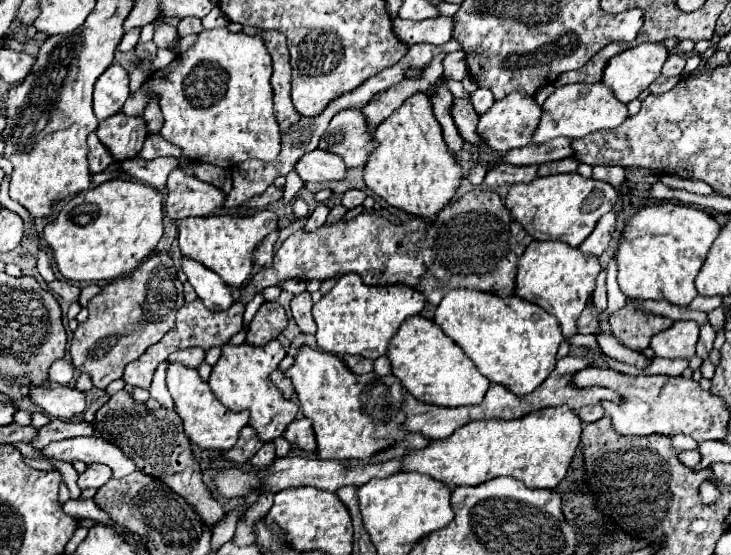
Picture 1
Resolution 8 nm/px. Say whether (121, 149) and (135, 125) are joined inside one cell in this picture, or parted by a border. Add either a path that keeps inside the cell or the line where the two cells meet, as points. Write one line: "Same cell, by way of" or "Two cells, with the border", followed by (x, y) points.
Same cell, by way of (125, 133)

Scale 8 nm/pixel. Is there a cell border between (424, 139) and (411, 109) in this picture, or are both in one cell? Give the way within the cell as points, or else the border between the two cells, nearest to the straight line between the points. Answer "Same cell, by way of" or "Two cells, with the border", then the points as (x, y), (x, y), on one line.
Same cell, by way of (412, 125)

